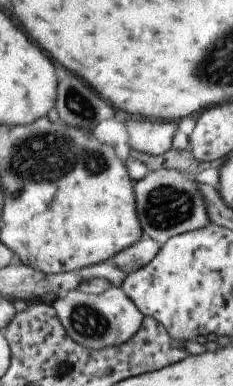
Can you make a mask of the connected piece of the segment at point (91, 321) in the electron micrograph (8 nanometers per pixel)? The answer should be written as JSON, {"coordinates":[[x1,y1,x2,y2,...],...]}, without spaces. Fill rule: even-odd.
{"coordinates":[[111,287,98,295,75,289,68,292,66,297,55,299,52,305,71,340,91,351,129,343,142,330,146,320,146,314,123,290,123,287]]}

